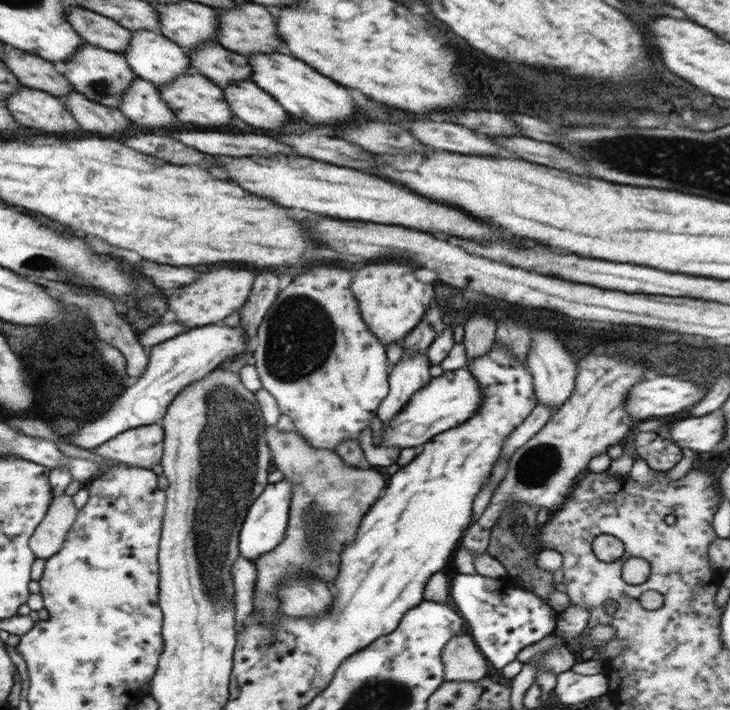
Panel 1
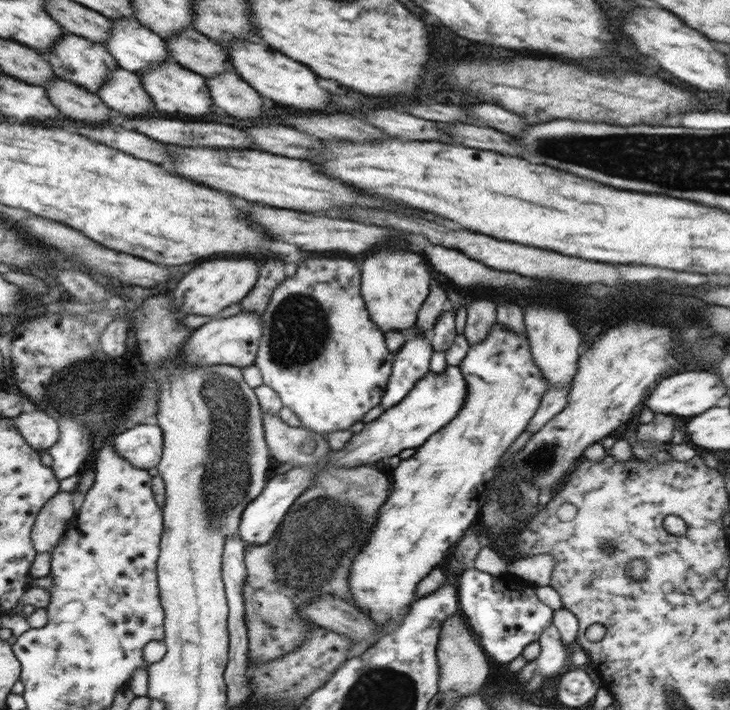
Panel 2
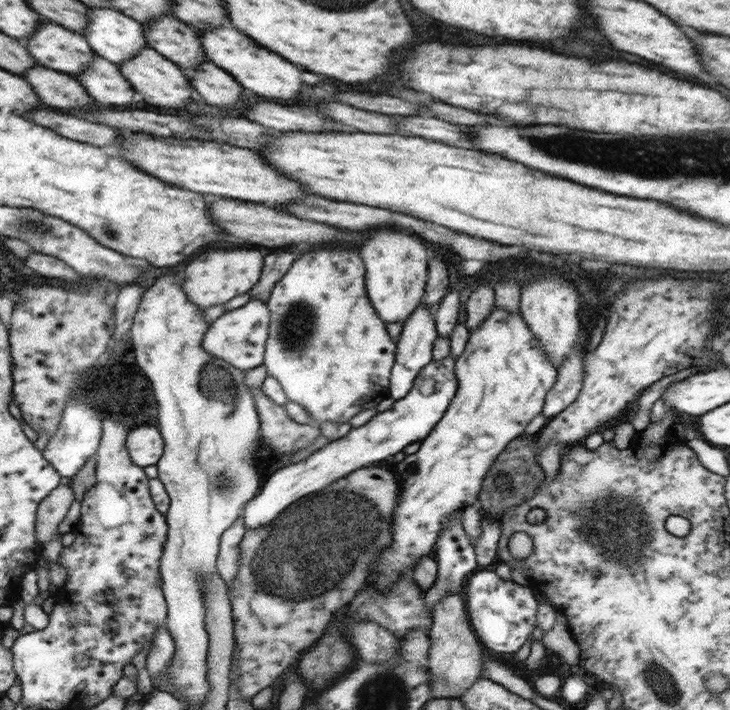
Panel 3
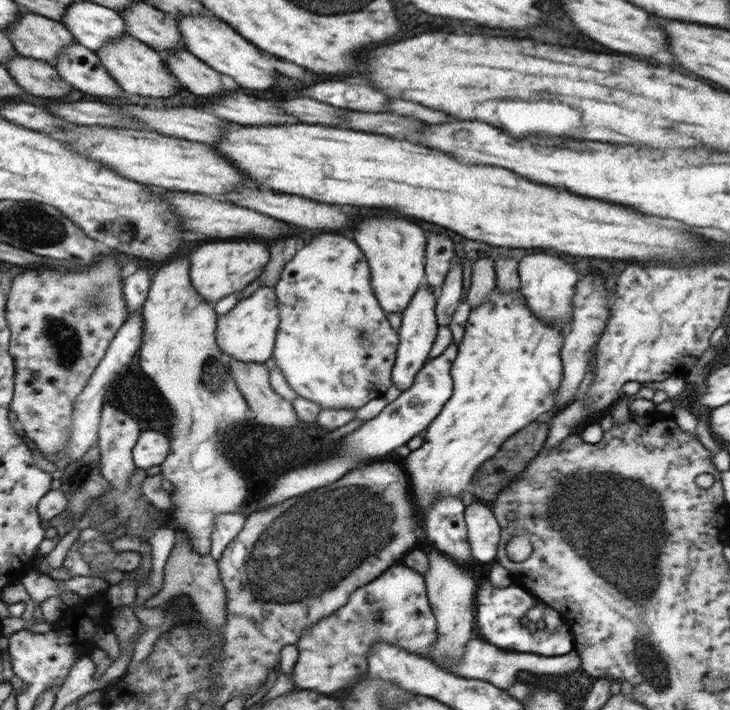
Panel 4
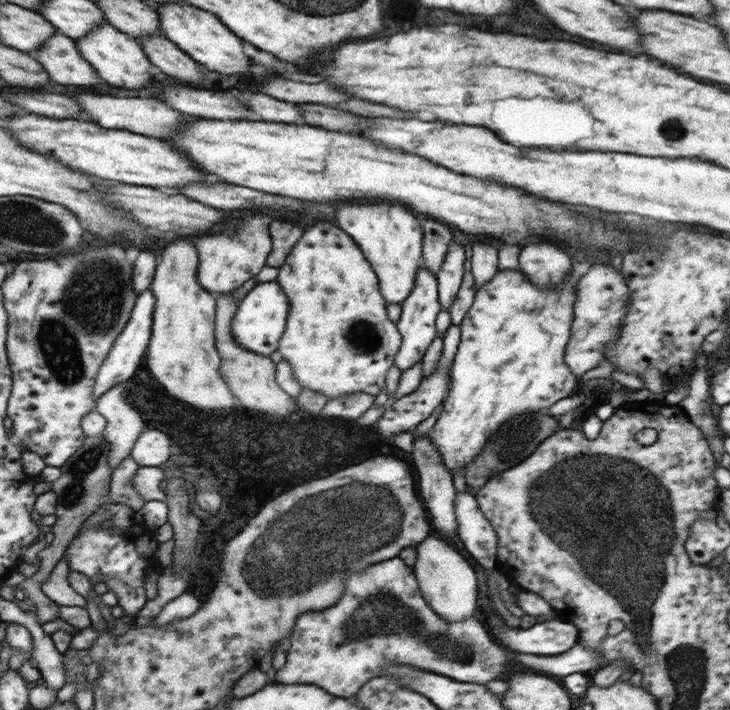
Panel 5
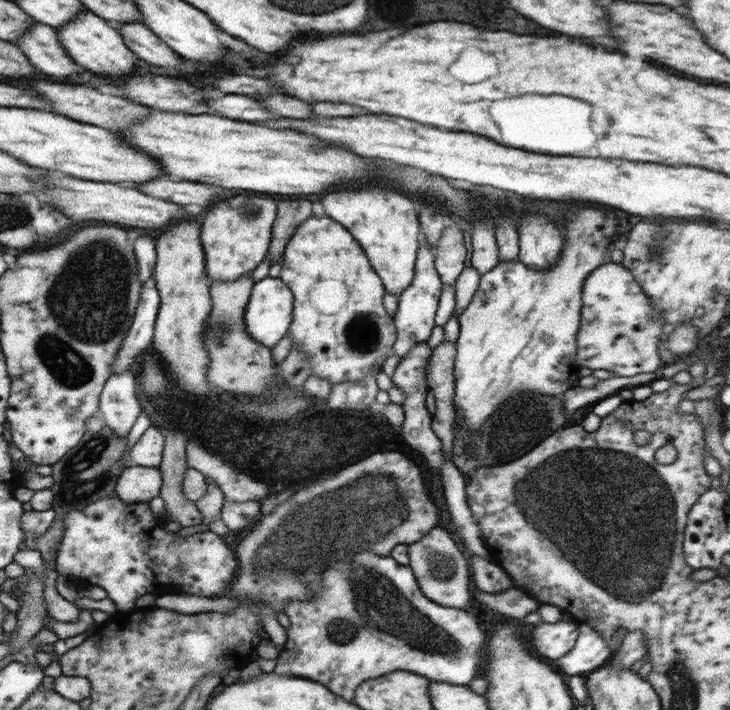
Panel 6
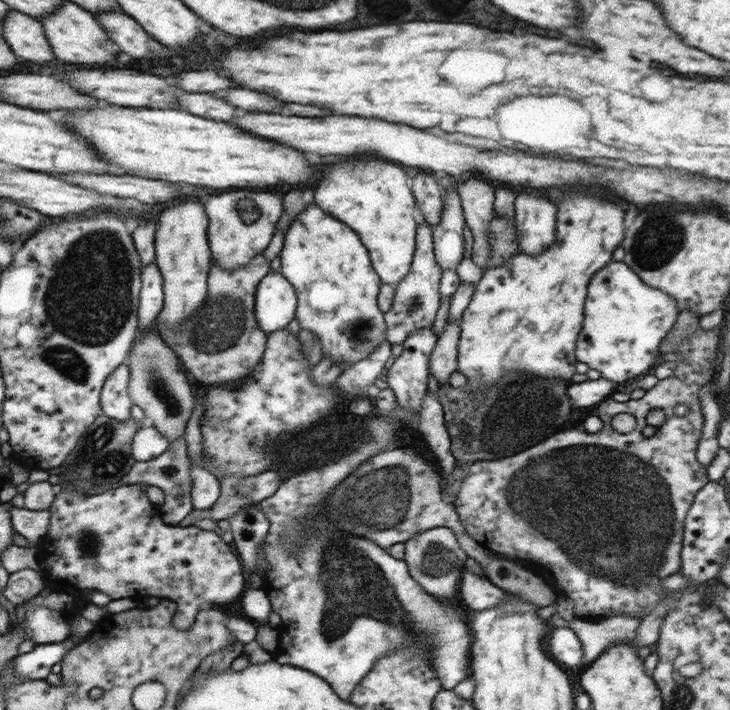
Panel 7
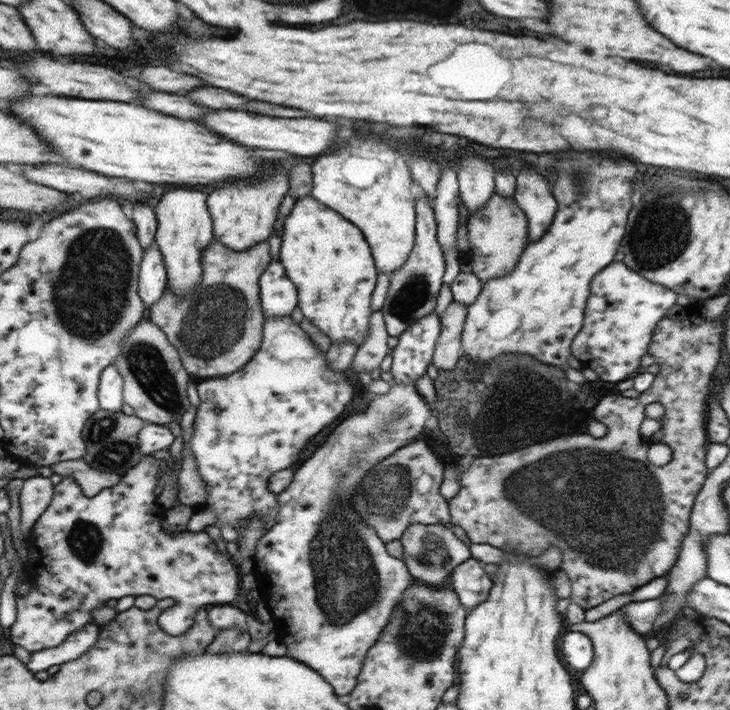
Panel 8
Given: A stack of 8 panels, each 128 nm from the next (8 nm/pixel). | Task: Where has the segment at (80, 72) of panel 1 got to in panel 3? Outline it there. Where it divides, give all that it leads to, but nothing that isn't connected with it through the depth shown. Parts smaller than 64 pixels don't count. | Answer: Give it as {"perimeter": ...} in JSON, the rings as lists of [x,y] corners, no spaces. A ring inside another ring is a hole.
{"perimeter":[[[46,20],[23,42],[38,64],[66,72],[71,77],[81,73],[93,61],[95,52],[86,37]]]}

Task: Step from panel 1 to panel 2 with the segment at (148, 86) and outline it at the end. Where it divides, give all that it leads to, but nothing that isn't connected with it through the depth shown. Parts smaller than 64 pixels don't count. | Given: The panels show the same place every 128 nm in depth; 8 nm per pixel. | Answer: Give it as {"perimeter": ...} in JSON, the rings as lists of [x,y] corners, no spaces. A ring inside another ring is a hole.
{"perimeter":[[[118,67],[111,70],[106,84],[97,92],[97,96],[110,109],[126,116],[158,116],[154,101],[144,91],[140,76]]]}

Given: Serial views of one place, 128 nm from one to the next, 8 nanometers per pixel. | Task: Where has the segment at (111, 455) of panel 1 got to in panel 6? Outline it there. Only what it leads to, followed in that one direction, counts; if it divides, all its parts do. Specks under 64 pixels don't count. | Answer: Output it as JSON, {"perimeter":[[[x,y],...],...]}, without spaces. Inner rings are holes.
{"perimeter":[[[150,426],[130,450],[131,465],[158,467],[163,459],[164,443],[161,431]]]}

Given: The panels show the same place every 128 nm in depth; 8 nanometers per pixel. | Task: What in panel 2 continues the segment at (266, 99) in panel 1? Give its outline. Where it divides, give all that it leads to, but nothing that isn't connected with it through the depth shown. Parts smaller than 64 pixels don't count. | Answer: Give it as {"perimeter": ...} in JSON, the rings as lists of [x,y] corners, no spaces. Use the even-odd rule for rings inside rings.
{"perimeter":[[[226,71],[207,78],[210,99],[218,108],[236,118],[258,118],[264,114],[262,96],[250,88],[238,74]]]}

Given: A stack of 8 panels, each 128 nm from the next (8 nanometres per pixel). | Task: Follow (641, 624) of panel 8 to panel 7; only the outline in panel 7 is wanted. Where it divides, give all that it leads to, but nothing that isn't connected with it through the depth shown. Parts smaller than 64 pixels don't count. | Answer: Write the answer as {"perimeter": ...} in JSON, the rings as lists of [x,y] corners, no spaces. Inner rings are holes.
{"perimeter":[[[616,613],[598,623],[578,618],[568,622],[569,628],[582,641],[584,658],[582,668],[589,664],[603,651],[614,643],[632,641],[638,633],[641,618],[632,618],[631,614]]]}

